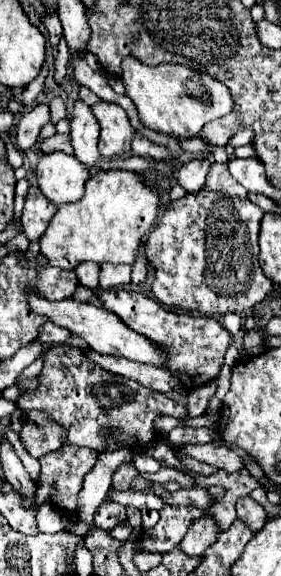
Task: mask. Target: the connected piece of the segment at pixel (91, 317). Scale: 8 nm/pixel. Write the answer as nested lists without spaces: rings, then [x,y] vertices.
[[[26,288],[26,300],[30,304],[30,310],[34,310],[36,314],[46,316],[52,324],[62,326],[62,328],[70,330],[72,334],[80,336],[90,348],[94,348],[100,354],[124,356],[128,360],[142,362],[142,364],[152,364],[152,366],[158,366],[158,368],[162,368],[162,364],[166,362],[166,352],[156,348],[146,336],[140,336],[134,330],[130,330],[126,324],[122,324],[122,320],[118,320],[118,316],[114,316],[114,312],[108,312],[108,310],[96,306],[96,304],[76,302],[74,298],[52,302],[52,300],[46,300],[44,296],[40,296],[34,288]]]

